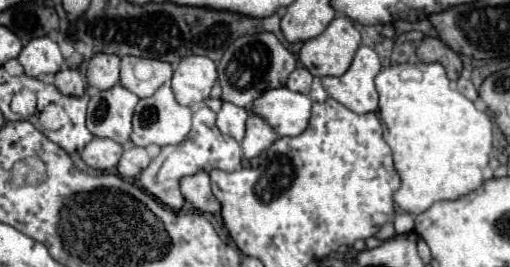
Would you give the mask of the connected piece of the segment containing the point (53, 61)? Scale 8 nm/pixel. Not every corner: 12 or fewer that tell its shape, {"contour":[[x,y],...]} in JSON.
{"contour":[[32,38],[18,56],[28,76],[62,68],[60,46]]}

